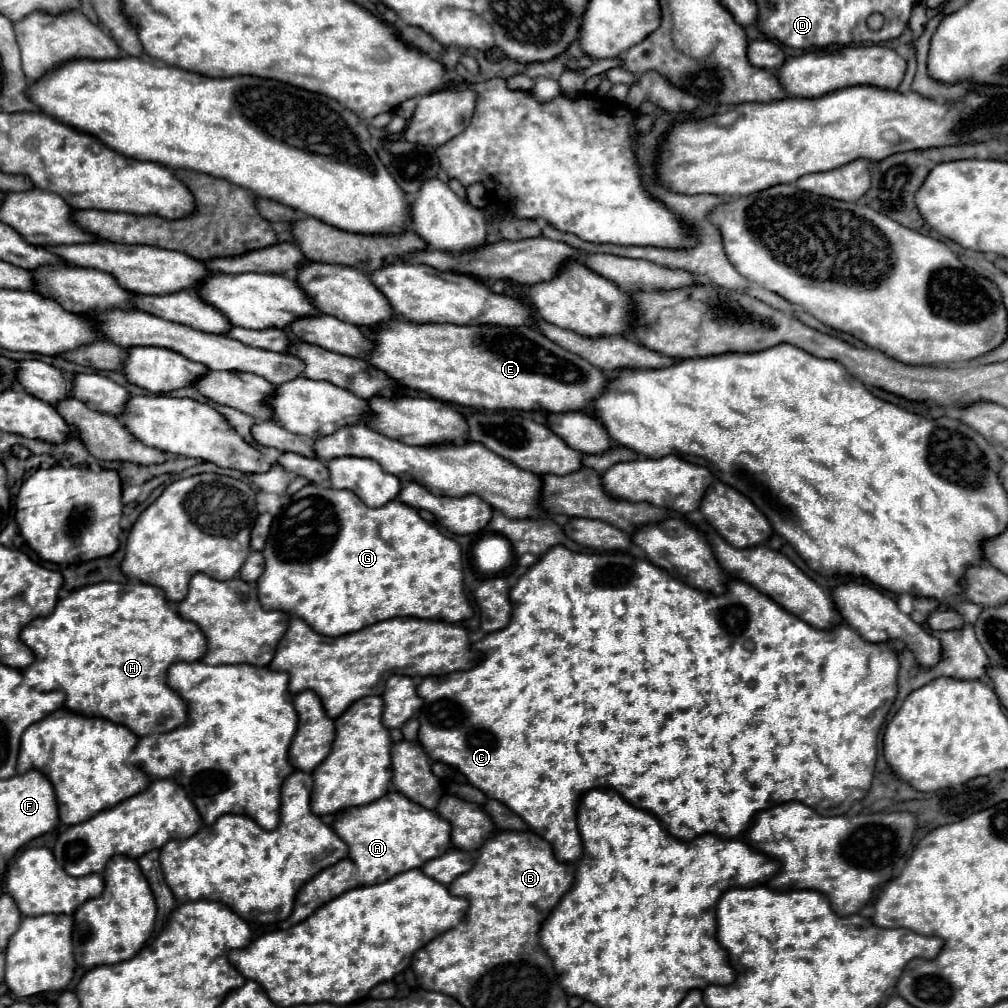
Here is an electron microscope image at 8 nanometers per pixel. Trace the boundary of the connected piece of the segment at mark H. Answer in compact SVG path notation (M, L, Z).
M99 582L77 588L67 598L57 602L51 616L37 618L27 624L21 632L21 640L35 654L33 664L21 672L23 680L31 688L39 692L63 690L67 694L65 708L71 712L105 718L129 728L137 736L169 732L187 720L185 702L167 686L167 668L175 662L197 662L207 650L207 640L199 626L183 620L175 610L171 610L161 588L141 582Z

